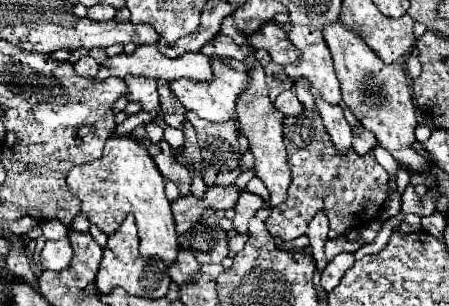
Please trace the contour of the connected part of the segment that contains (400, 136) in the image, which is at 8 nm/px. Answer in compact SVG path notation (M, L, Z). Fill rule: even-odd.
M341 21L325 25L323 37L327 41L327 47L335 63L335 73L341 83L345 105L353 111L353 115L361 121L361 125L375 135L377 145L387 149L403 169L407 169L409 173L427 175L429 161L419 149L413 149L417 145L417 137L415 137L417 119L415 119L415 105L411 99L405 71L389 69L365 43L365 39L361 39L353 29L349 27L345 29Z

